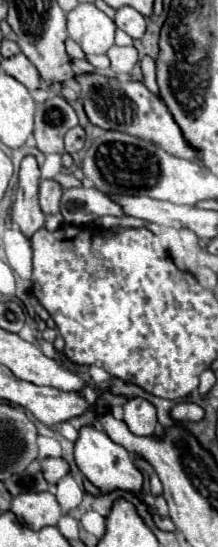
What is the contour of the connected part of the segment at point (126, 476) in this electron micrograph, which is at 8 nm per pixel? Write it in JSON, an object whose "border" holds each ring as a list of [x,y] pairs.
{"border":[[[86,426],[80,430],[80,438],[76,440],[76,464],[80,468],[80,472],[102,492],[102,494],[110,494],[114,490],[124,490],[124,492],[132,492],[134,496],[138,496],[142,500],[142,474],[140,470],[134,466],[128,450],[124,450],[124,446],[112,442],[104,432]]]}

